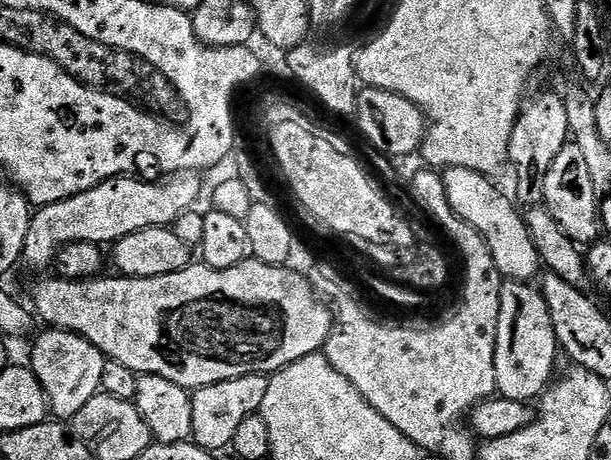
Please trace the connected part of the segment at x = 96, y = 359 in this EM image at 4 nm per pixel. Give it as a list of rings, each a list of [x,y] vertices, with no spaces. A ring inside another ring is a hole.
[[[47,328],[45,332],[33,338],[28,368],[36,375],[40,387],[44,387],[49,412],[58,419],[73,419],[76,411],[100,392],[100,375],[104,375],[107,358],[86,337],[63,329]]]

